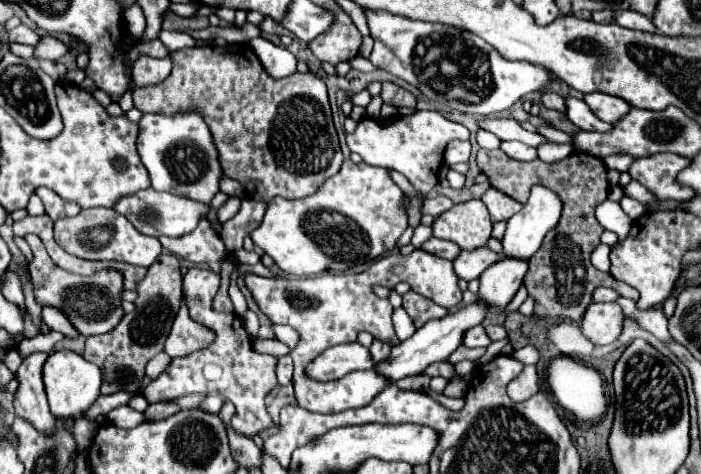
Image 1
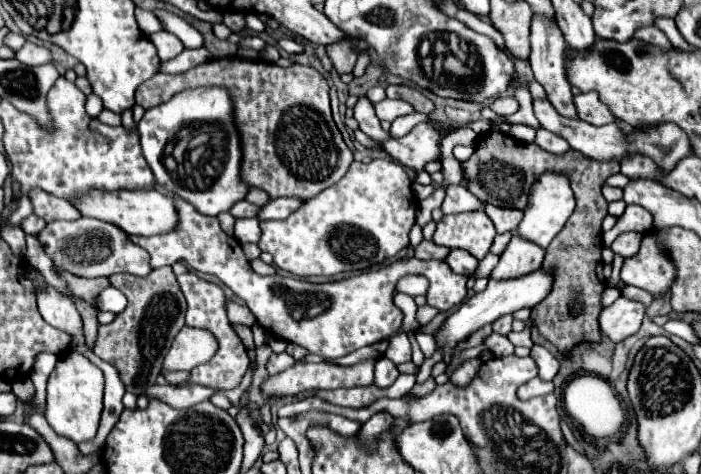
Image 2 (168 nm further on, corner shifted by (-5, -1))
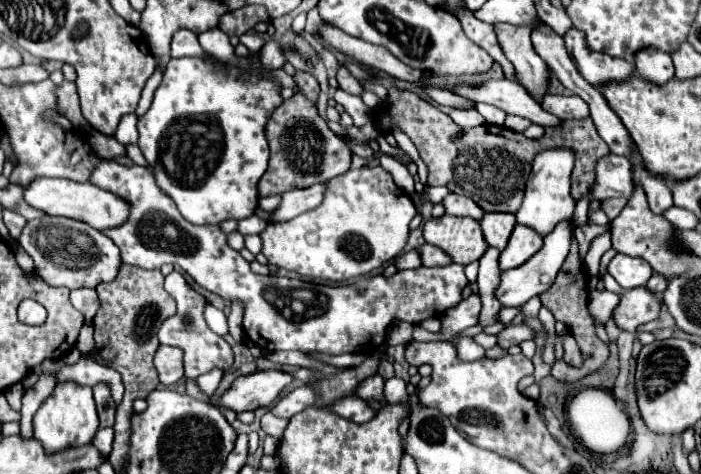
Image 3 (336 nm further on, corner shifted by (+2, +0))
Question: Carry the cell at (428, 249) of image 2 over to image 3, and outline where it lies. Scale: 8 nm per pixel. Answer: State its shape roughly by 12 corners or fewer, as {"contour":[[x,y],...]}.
{"contour":[[416,249],[396,259],[398,269],[416,269],[422,265]]}

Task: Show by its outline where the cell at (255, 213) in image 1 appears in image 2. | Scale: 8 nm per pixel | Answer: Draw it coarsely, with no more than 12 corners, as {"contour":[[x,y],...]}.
{"contour":[[275,198],[261,208],[259,220],[287,220],[301,198]]}

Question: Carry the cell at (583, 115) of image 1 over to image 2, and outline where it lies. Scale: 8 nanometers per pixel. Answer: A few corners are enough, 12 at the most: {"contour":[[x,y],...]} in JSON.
{"contour":[[533,18],[531,56],[535,80],[547,100],[577,118],[565,72],[559,26]]}

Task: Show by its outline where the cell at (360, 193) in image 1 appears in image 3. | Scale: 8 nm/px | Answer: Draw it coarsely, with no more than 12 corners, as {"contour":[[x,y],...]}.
{"contour":[[382,165],[260,233],[268,263],[346,281],[400,255],[414,203]]}

